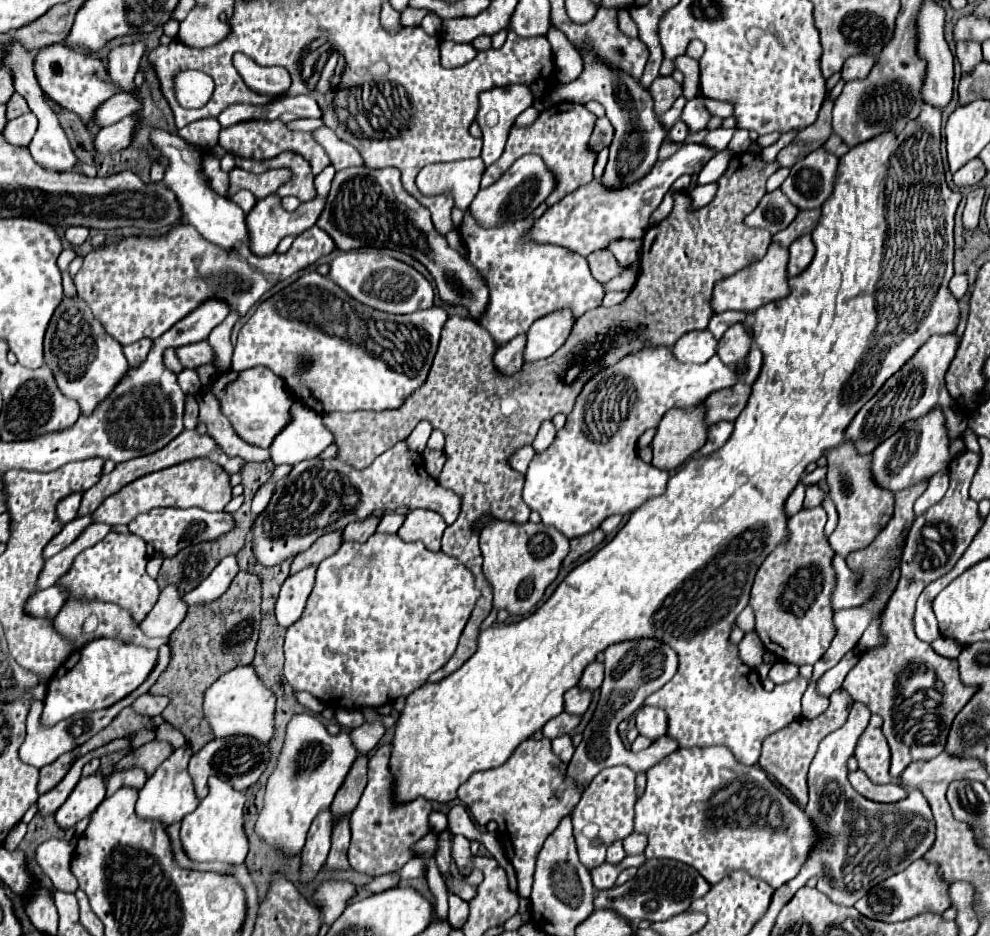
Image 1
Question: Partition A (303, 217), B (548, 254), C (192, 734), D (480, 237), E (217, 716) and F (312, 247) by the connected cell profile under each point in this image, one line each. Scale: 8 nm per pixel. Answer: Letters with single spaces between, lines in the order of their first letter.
A
B D
C
E
F

